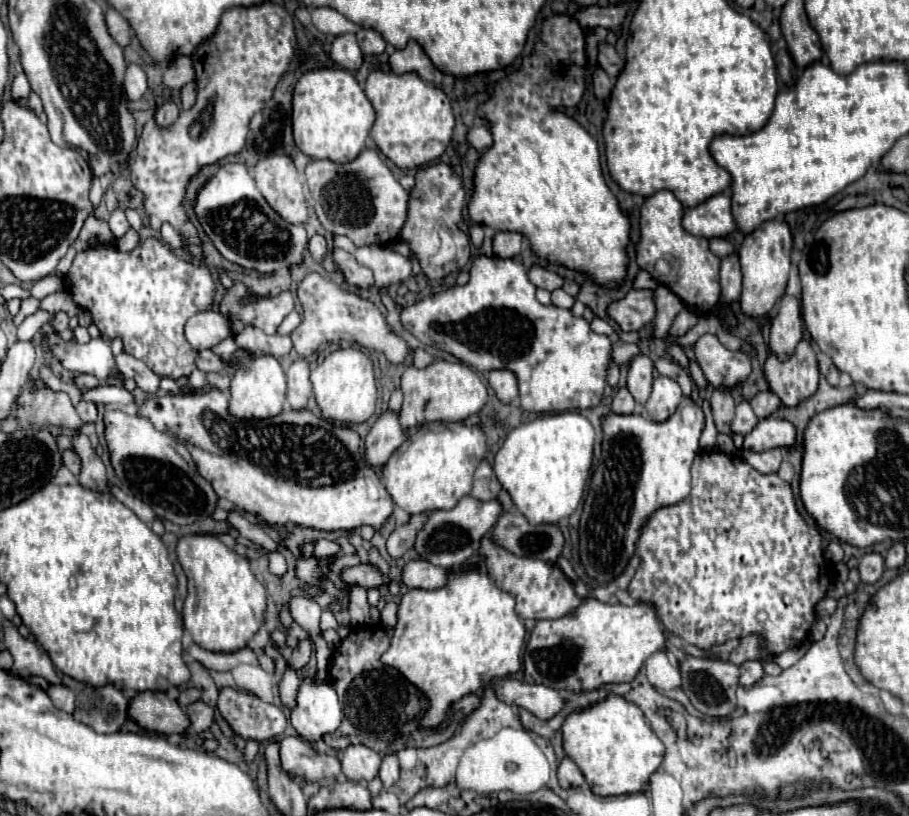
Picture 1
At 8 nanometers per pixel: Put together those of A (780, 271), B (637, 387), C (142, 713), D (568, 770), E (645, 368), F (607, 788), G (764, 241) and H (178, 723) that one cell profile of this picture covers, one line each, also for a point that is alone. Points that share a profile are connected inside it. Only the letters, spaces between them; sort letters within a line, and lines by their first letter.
A G
B E
C H
D
F

